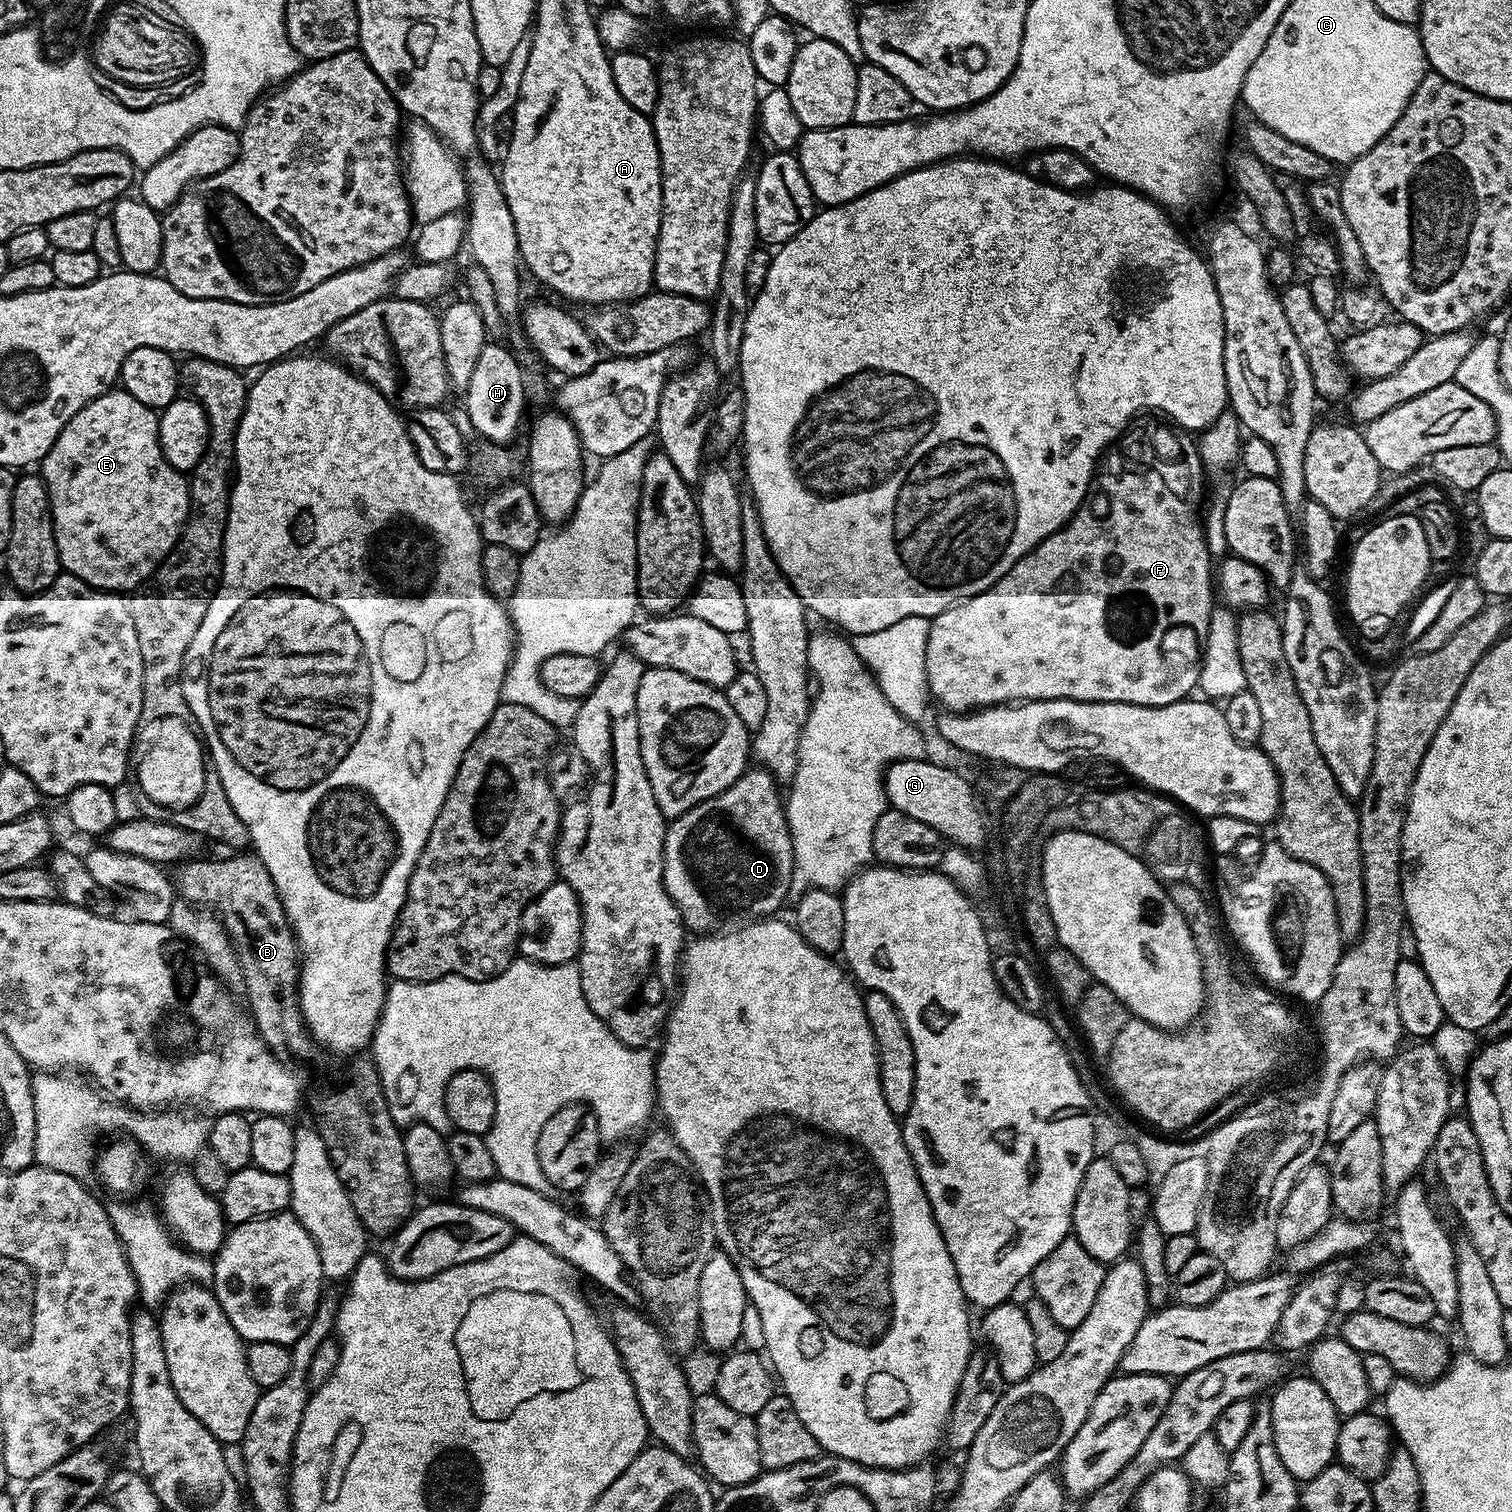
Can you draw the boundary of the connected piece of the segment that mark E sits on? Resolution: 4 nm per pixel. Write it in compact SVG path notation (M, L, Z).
M116 386L94 398L58 434L54 446L46 453L38 465L39 475L44 477L44 484L48 487L48 497L52 507L52 525L54 526L54 538L58 546L61 569L69 576L77 576L82 582L86 582L92 588L98 588L105 592L128 594L139 589L155 573L158 565L172 553L172 548L180 539L180 529L184 527L184 521L188 518L190 507L190 480L185 473L179 472L170 462L166 462L164 451L160 445L160 418L155 408L142 406L134 394L124 391Z

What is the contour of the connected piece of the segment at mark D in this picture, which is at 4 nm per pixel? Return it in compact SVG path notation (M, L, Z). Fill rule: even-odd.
M759 766L749 767L739 778L731 784L722 794L718 794L709 800L703 800L698 806L686 810L681 816L675 817L664 829L664 865L662 866L662 878L666 886L666 894L678 906L678 910L684 919L685 929L692 934L716 934L725 927L724 920L732 920L736 915L741 916L741 921L751 922L761 918L771 917L784 904L784 899L789 899L792 890L792 871L794 870L794 846L792 835L788 829L788 813L782 792L779 792L778 781L765 772Z

